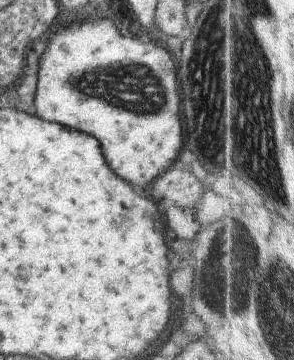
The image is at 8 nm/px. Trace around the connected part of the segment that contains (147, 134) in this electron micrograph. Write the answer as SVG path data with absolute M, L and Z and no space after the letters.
M70 19L72 21L60 31L51 34L46 49L39 56L37 88L33 98L35 112L45 120L95 136L101 142L113 172L129 184L145 188L173 166L183 146L183 124L179 116L181 96L177 90L175 59L157 40L125 37L111 19Z

